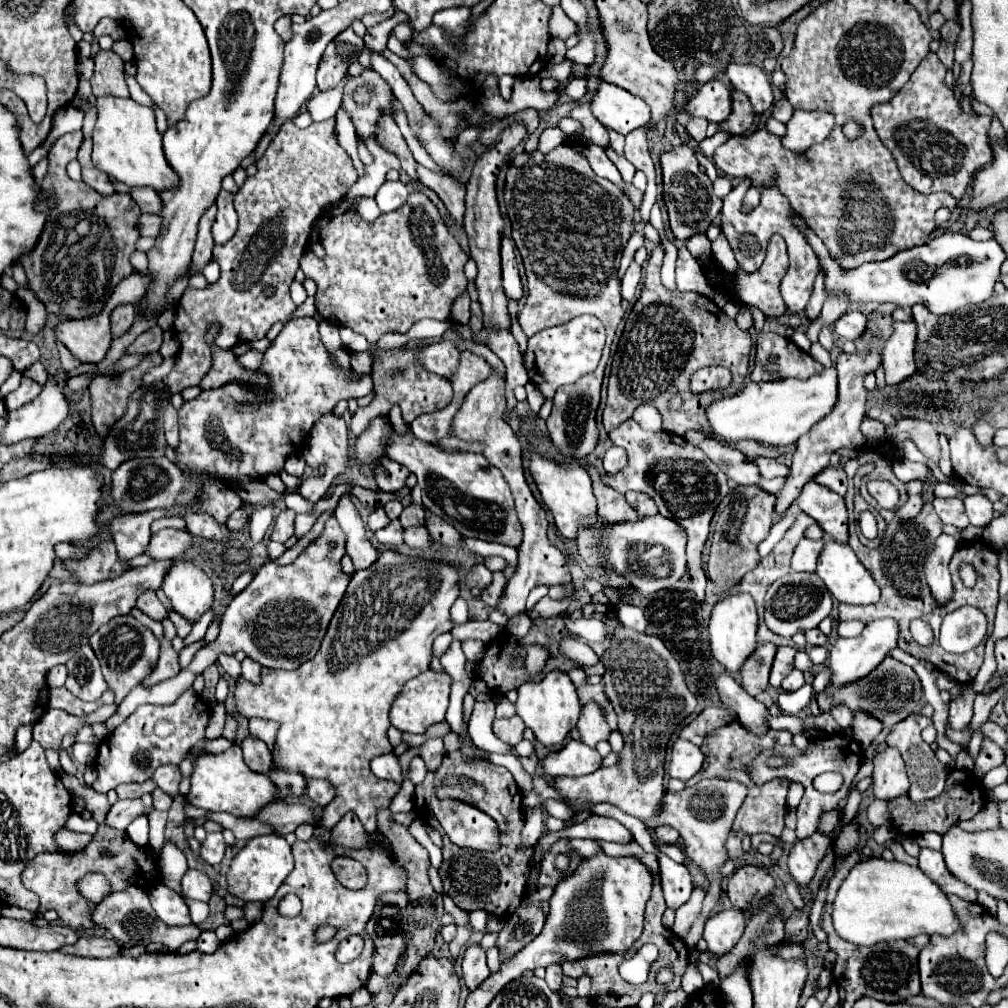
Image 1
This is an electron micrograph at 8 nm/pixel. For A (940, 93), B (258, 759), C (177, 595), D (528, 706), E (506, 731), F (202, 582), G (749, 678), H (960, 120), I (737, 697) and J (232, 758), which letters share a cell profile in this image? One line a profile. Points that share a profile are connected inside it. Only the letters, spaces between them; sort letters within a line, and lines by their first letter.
A H
B
C F
D
E
G
I
J

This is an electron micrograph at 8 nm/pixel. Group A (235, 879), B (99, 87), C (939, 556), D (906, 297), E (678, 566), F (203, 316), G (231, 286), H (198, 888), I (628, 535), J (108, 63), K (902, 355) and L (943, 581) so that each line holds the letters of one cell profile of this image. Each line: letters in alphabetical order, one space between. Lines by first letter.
A
B J
C L
D
E I
F G
H
K

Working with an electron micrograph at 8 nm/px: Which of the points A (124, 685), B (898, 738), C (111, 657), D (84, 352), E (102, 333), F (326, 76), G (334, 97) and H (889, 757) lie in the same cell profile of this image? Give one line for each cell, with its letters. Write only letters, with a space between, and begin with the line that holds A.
A C
B
D E
F
G
H

